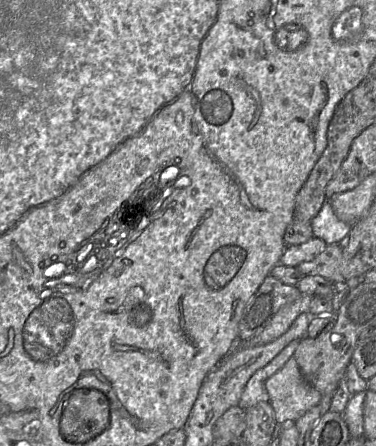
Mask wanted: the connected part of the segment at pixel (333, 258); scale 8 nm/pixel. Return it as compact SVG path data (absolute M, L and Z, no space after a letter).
M327 245L323 252L311 261L304 261L295 268L302 275L319 275L336 284L345 284L346 280L342 276L343 245Z

